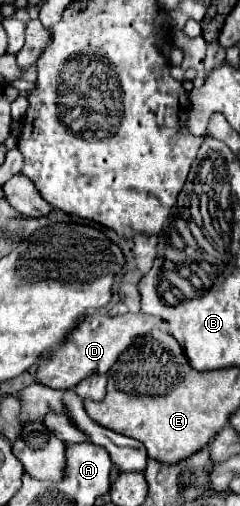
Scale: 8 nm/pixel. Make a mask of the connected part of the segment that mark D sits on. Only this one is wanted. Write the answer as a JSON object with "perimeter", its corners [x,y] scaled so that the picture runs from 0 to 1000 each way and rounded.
{"perimeter":[[[396,615],[388,623],[354,626],[346,638],[329,638],[329,646],[213,702],[204,713],[163,721],[154,753],[213,769],[304,769],[313,761],[329,761],[329,753],[396,737],[438,741],[463,729],[463,721],[496,709],[496,698],[513,698],[513,690],[529,690],[529,682],[546,682],[563,666],[588,666],[588,658],[629,658],[629,650],[696,654],[696,638],[613,619],[521,619],[463,626],[446,615]]]}

